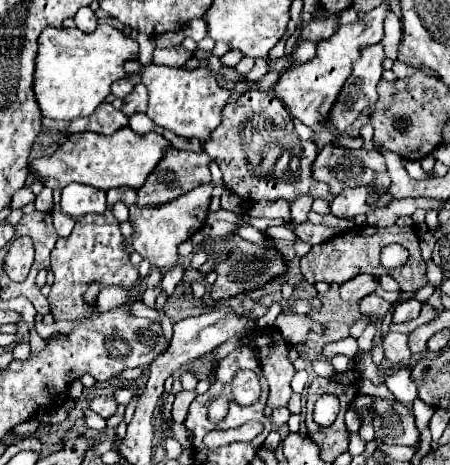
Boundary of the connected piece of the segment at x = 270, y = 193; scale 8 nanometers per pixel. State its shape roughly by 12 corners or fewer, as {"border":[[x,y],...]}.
{"border":[[274,92],[222,112],[204,152],[252,202],[312,194],[320,148]]}

